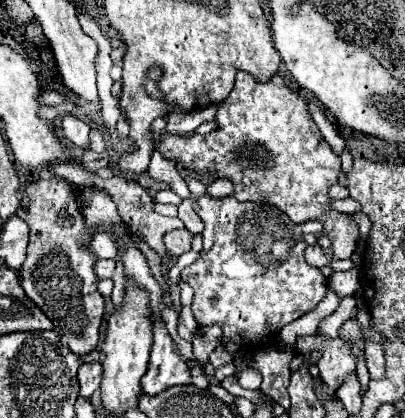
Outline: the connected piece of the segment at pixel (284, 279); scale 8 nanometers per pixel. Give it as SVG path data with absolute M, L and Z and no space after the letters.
M202 194L194 202L194 212L204 220L204 250L200 252L196 262L180 272L180 278L194 288L192 312L198 326L218 324L222 328L222 342L232 340L240 346L256 344L260 348L268 348L272 344L272 338L286 324L298 320L306 312L312 312L326 296L326 276L322 276L318 268L308 266L304 260L304 236L322 232L322 224L318 220L296 224L276 206L238 202L234 196L212 198L208 194Z

